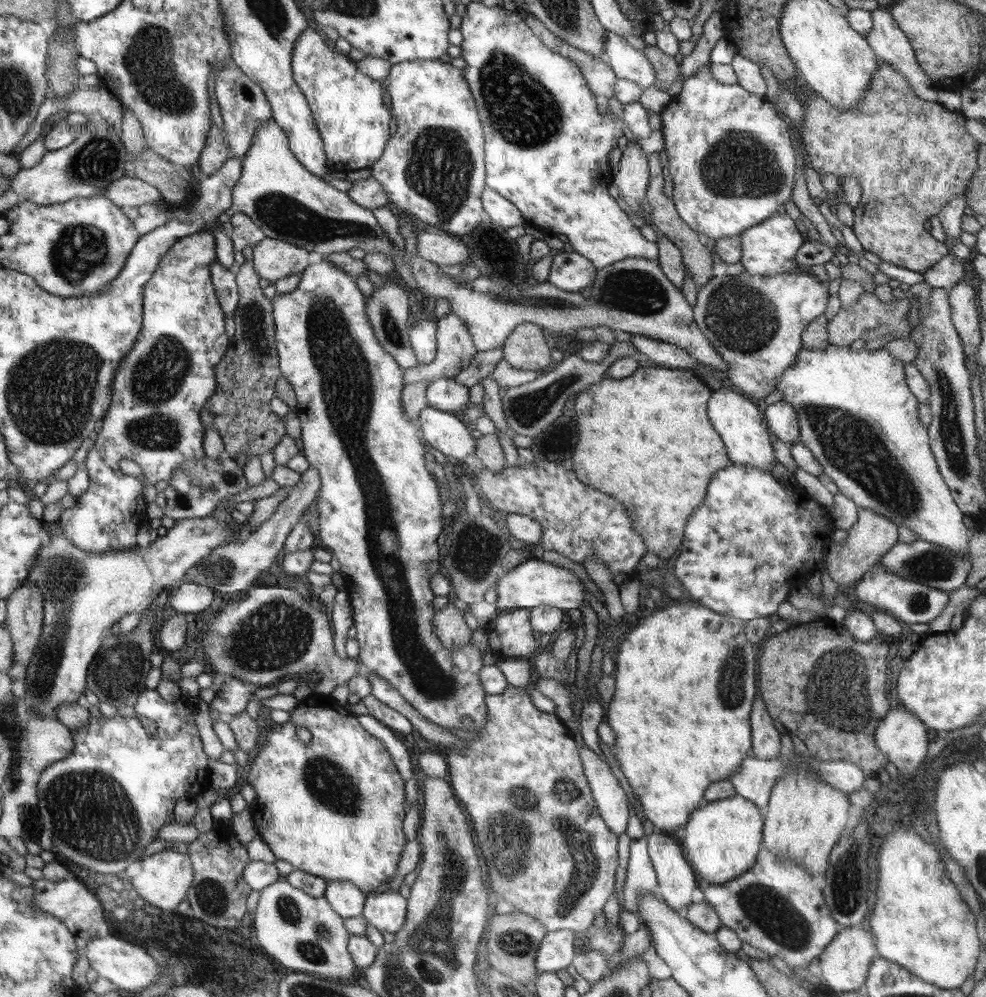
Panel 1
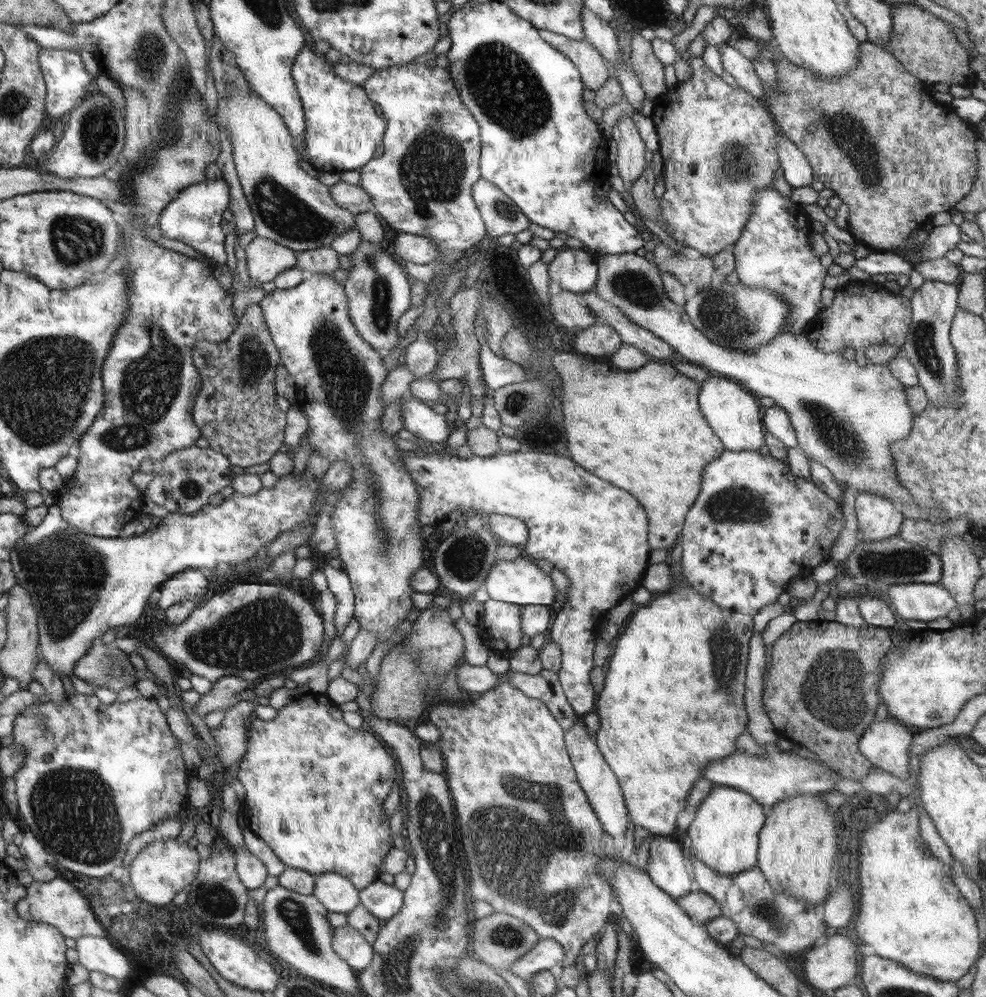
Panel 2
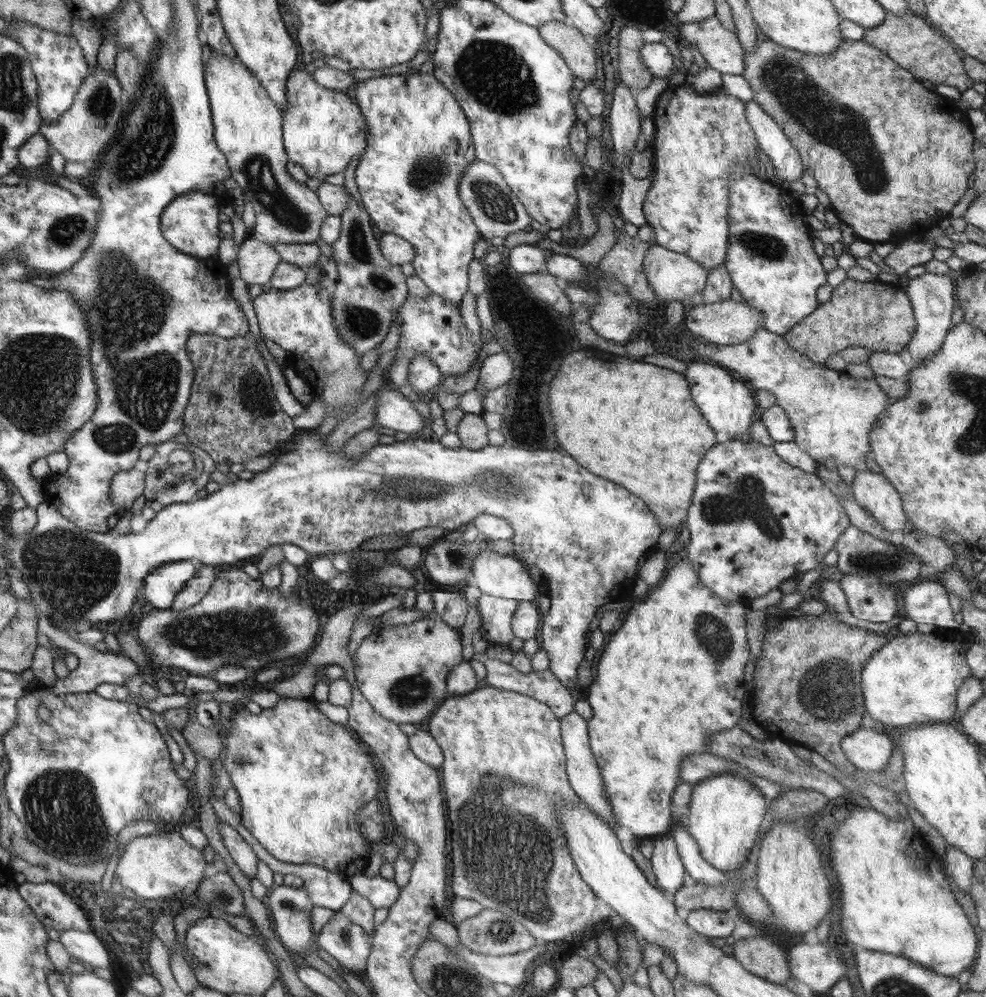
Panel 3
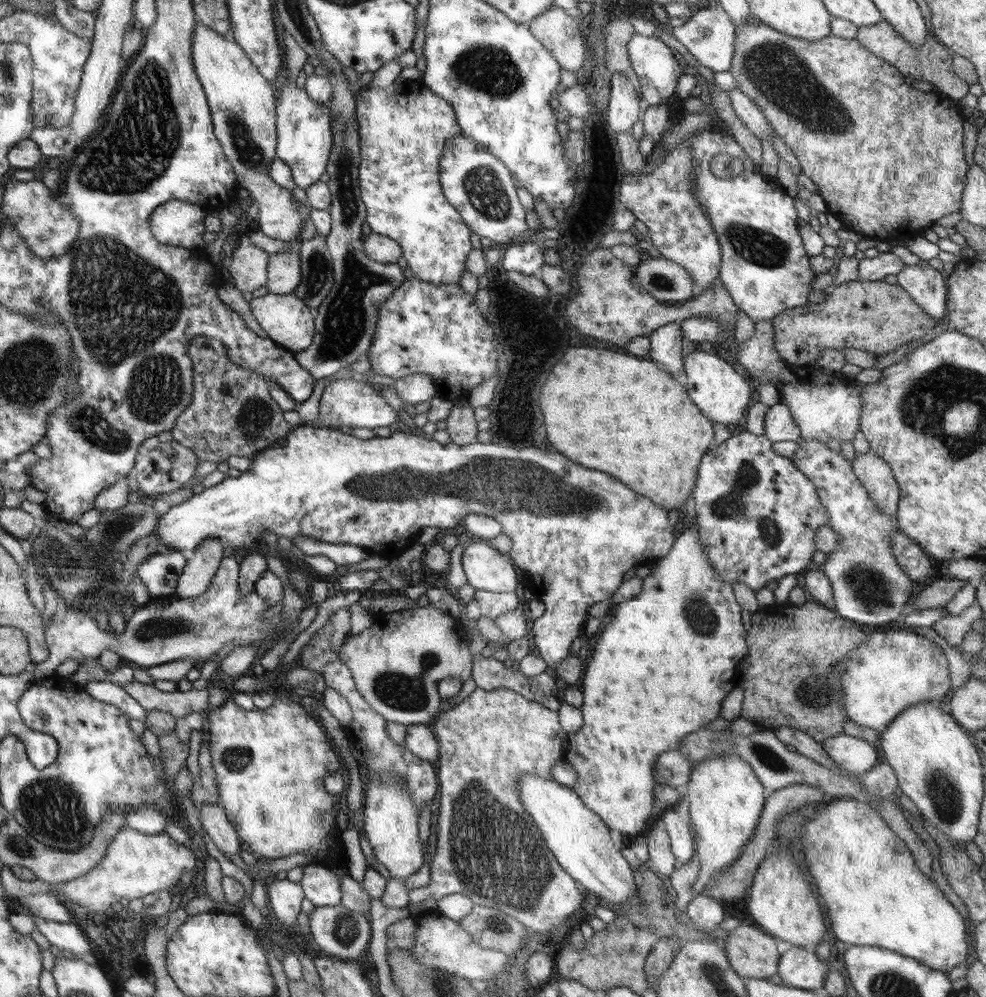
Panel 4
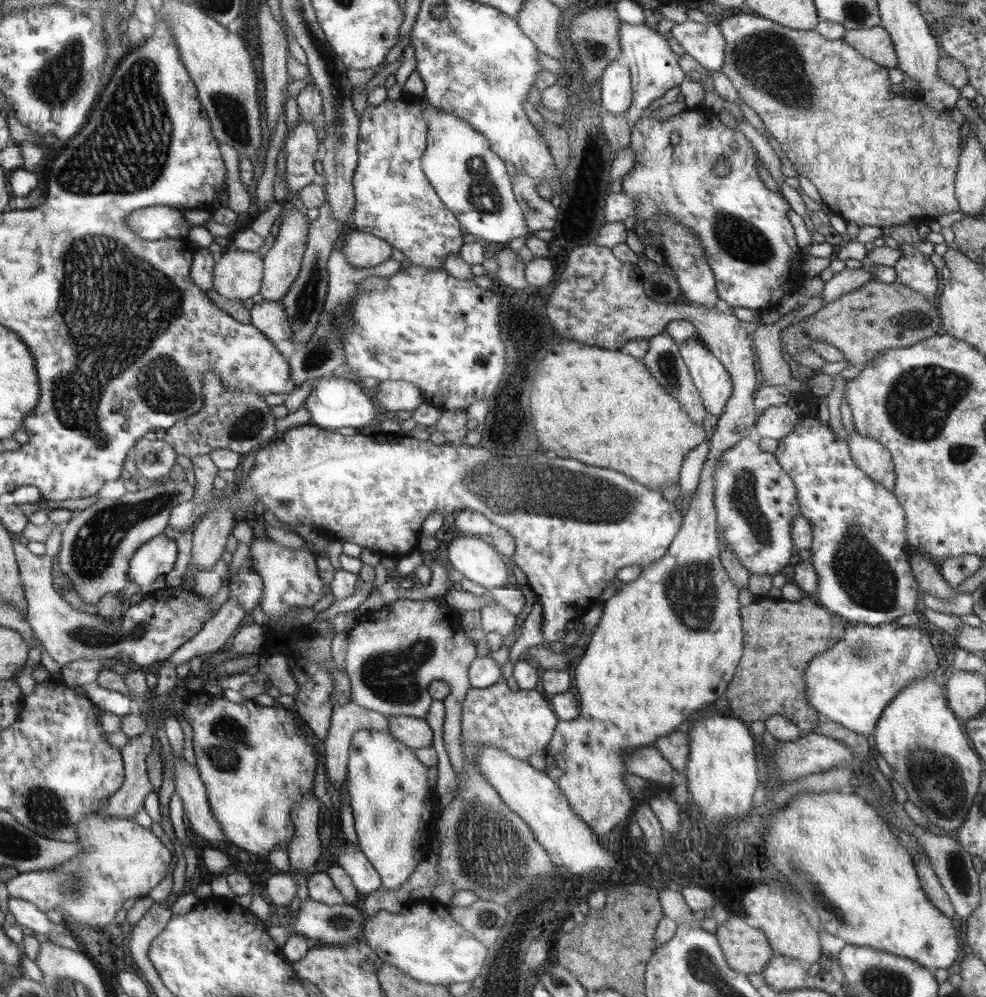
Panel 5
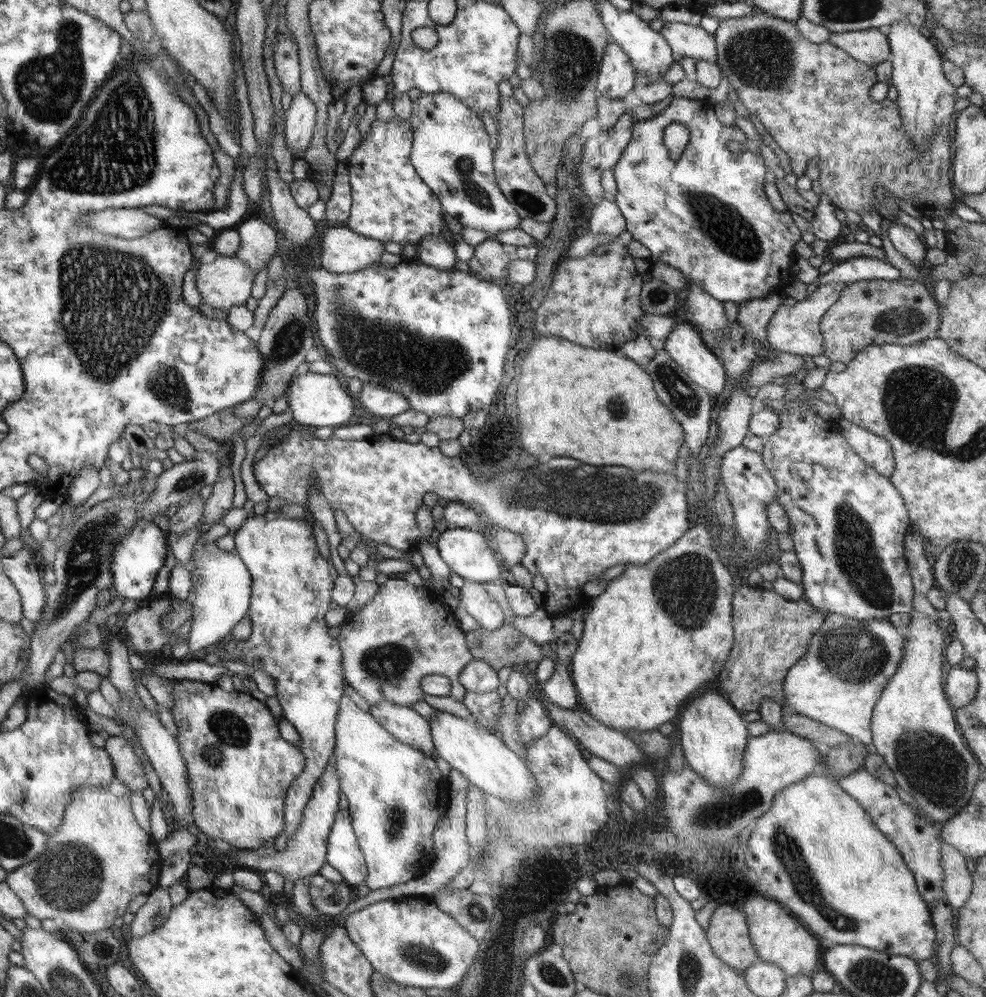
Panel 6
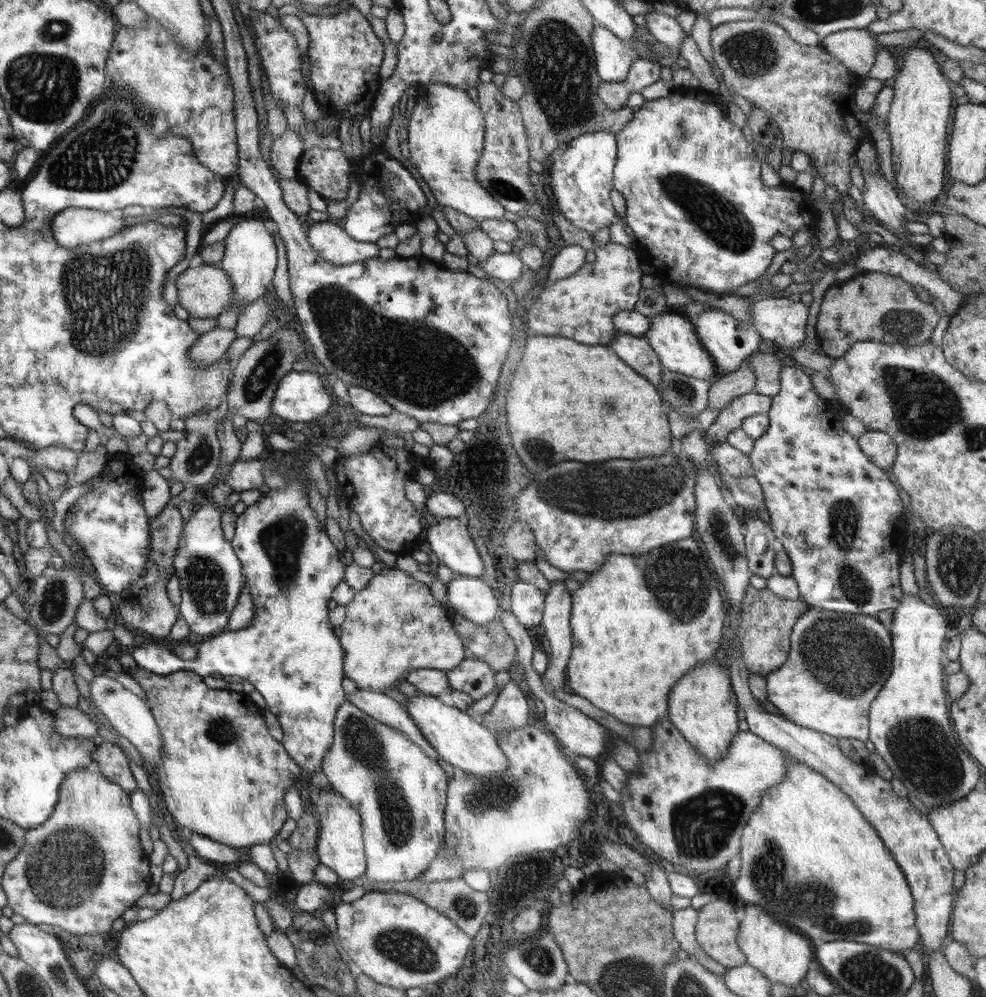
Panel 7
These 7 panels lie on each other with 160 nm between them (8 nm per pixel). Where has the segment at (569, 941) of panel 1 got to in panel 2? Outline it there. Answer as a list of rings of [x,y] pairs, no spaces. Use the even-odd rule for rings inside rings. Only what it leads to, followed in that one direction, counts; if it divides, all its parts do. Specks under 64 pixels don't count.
[[[551,938],[540,939],[509,968],[509,971],[514,976],[520,976],[526,980],[529,980],[533,974],[545,970],[558,976],[566,967],[564,954],[559,942]]]

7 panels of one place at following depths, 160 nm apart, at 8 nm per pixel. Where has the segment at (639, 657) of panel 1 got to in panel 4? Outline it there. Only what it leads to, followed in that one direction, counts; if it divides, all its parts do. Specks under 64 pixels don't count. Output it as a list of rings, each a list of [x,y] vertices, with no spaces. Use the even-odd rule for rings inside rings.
[[[692,524],[690,528],[676,537],[673,547],[666,556],[655,561],[655,567],[651,573],[643,579],[642,592],[634,596],[632,600],[624,600],[612,610],[612,620],[593,637],[590,662],[584,668],[582,676],[583,726],[580,732],[567,735],[563,759],[567,760],[576,771],[577,781],[573,791],[582,799],[586,808],[593,810],[612,830],[618,830],[625,837],[629,835],[642,835],[654,822],[653,818],[653,788],[658,782],[653,777],[655,760],[662,752],[676,749],[684,736],[690,735],[694,730],[705,729],[707,724],[719,717],[720,704],[728,693],[741,683],[742,674],[745,672],[745,658],[748,654],[748,646],[745,641],[744,624],[742,623],[742,609],[738,605],[734,591],[729,582],[724,582],[717,570],[714,570],[710,559],[705,553],[705,546],[699,539],[697,526]]]

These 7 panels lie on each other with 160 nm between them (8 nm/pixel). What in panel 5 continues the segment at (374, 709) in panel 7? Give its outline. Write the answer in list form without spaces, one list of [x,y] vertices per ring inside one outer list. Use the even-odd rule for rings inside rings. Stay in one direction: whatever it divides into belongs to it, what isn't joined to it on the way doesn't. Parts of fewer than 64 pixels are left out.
[[[408,715],[387,716],[390,733],[411,749],[433,746],[433,731],[425,719]]]

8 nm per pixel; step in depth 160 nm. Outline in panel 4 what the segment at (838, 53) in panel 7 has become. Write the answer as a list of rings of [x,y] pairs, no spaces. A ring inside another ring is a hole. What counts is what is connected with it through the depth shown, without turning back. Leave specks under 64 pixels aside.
[[[882,20],[874,26],[859,27],[855,39],[874,56],[895,66],[902,74],[908,76],[910,80],[922,79],[923,81],[928,81],[938,88],[938,92],[954,101],[958,101],[968,94],[969,84],[954,74],[951,63],[951,58],[954,56],[953,51],[944,46],[931,33],[926,37],[924,44],[912,46],[902,38],[901,34],[894,30],[894,27],[889,22]]]

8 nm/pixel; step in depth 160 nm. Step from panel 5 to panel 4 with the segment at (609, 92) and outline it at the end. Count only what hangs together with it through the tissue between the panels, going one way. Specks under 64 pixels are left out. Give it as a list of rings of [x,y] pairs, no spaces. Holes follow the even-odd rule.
[[[613,73],[609,94],[608,126],[617,134],[632,132],[633,124],[642,118],[641,99],[624,73]]]

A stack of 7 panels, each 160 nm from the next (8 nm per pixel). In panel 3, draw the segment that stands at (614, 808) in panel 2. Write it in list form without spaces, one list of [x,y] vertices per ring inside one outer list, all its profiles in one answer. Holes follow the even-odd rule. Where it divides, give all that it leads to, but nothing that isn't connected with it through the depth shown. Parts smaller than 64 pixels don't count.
[[[572,711],[570,714],[559,719],[561,740],[567,758],[566,774],[570,786],[574,789],[574,792],[582,803],[586,804],[590,810],[593,810],[600,816],[613,830],[618,829],[617,824],[613,822],[613,816],[611,816],[611,806],[605,793],[602,777],[600,776],[600,768],[598,768],[594,754],[590,750],[587,720],[576,711]]]

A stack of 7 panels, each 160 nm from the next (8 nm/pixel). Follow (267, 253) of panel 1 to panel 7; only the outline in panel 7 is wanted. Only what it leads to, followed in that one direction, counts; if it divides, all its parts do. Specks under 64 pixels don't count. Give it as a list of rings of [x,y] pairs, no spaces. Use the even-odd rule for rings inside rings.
[[[203,263],[195,268],[188,267],[176,279],[176,288],[178,304],[194,318],[218,317],[233,299],[233,282],[229,279],[229,274],[214,264]]]

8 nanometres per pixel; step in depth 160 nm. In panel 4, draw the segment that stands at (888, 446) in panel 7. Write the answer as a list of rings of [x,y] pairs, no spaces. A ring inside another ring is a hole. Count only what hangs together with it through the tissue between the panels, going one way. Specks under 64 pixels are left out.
[[[871,448],[865,454],[857,453],[851,465],[878,508],[895,518],[900,487],[890,465]]]

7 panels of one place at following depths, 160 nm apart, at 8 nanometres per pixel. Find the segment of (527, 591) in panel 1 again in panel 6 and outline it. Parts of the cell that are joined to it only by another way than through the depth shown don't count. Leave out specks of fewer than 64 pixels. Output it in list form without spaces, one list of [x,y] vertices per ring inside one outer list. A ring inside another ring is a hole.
[[[447,527],[436,542],[444,562],[464,581],[490,583],[499,580],[500,566],[484,542],[484,536],[474,529]]]

